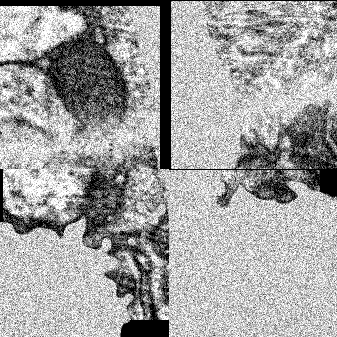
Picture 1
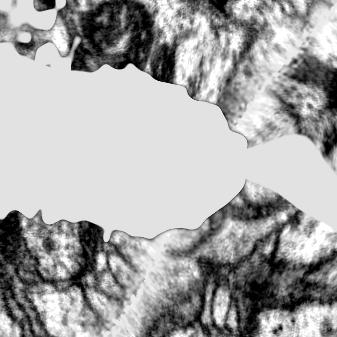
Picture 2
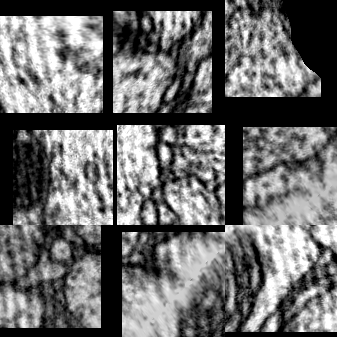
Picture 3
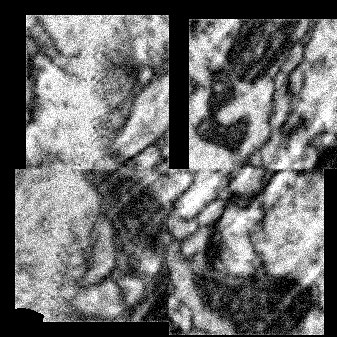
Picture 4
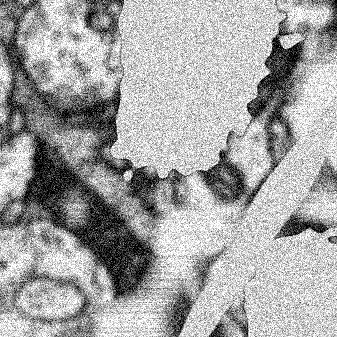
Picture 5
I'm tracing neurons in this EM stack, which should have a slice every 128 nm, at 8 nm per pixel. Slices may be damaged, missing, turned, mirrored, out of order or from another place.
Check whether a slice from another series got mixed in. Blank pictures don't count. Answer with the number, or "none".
1

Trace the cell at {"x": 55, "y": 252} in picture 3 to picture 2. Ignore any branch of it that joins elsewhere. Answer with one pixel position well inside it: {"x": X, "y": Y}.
{"x": 124, "y": 273}

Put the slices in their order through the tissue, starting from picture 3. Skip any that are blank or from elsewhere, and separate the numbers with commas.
3, 2, 4, 5

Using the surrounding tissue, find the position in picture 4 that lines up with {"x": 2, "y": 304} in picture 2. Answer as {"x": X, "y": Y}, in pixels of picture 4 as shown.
{"x": 313, "y": 245}

